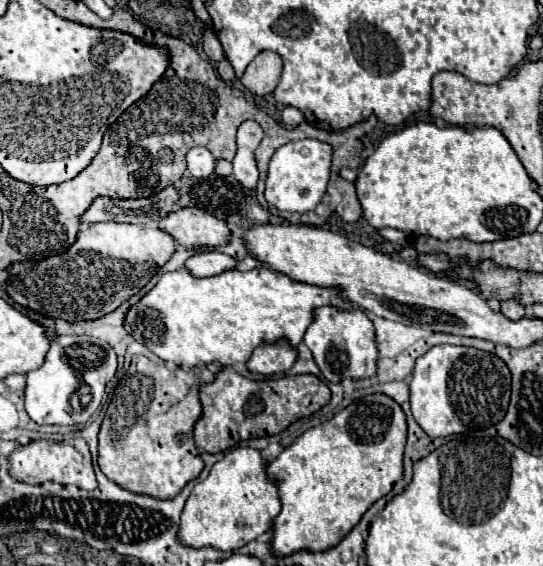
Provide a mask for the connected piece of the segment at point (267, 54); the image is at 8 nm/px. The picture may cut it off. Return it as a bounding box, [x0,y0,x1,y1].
[241,51,283,95]

